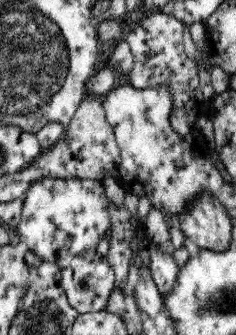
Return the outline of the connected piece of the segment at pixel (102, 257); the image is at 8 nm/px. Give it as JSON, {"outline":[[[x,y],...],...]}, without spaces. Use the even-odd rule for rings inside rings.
{"outline":[[[111,232],[105,233],[108,238],[98,242],[92,249],[85,251],[81,256],[73,257],[61,268],[60,286],[64,289],[66,300],[80,315],[103,311],[106,308],[106,299],[114,285],[114,272],[108,263],[108,243]]]}

